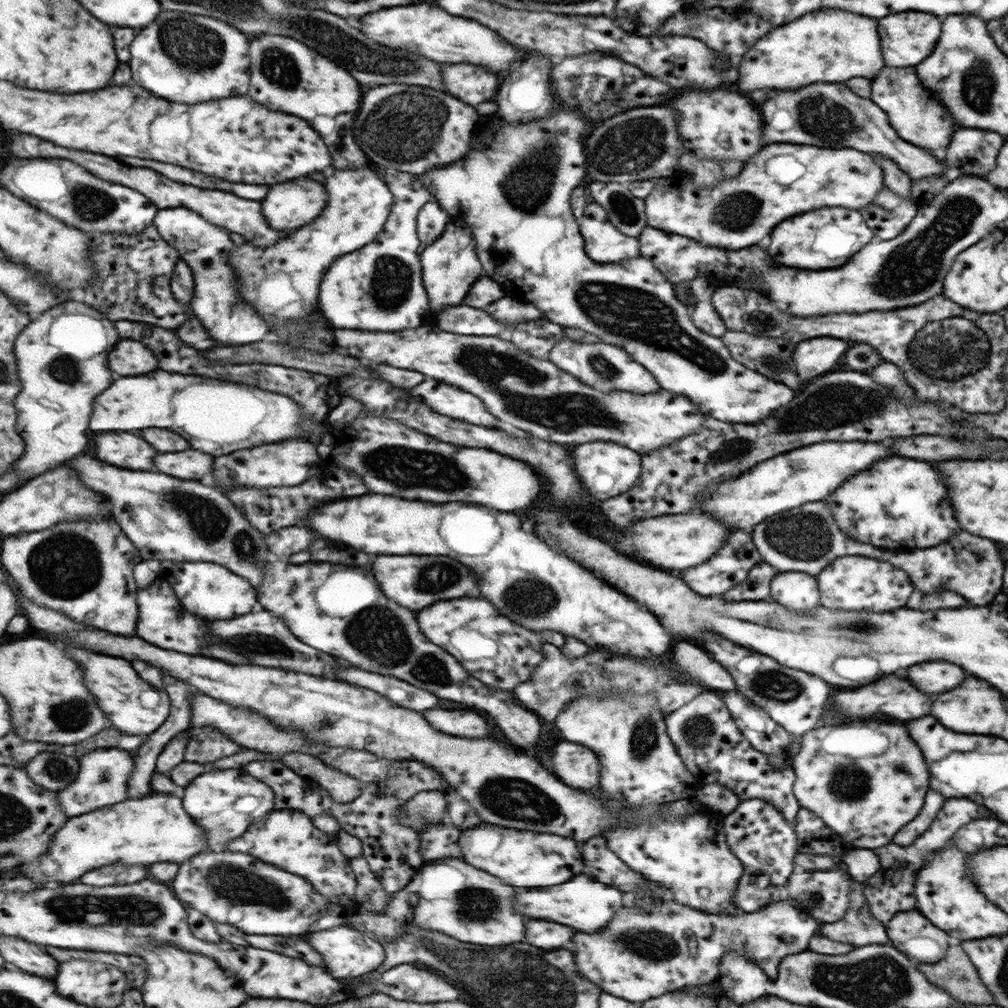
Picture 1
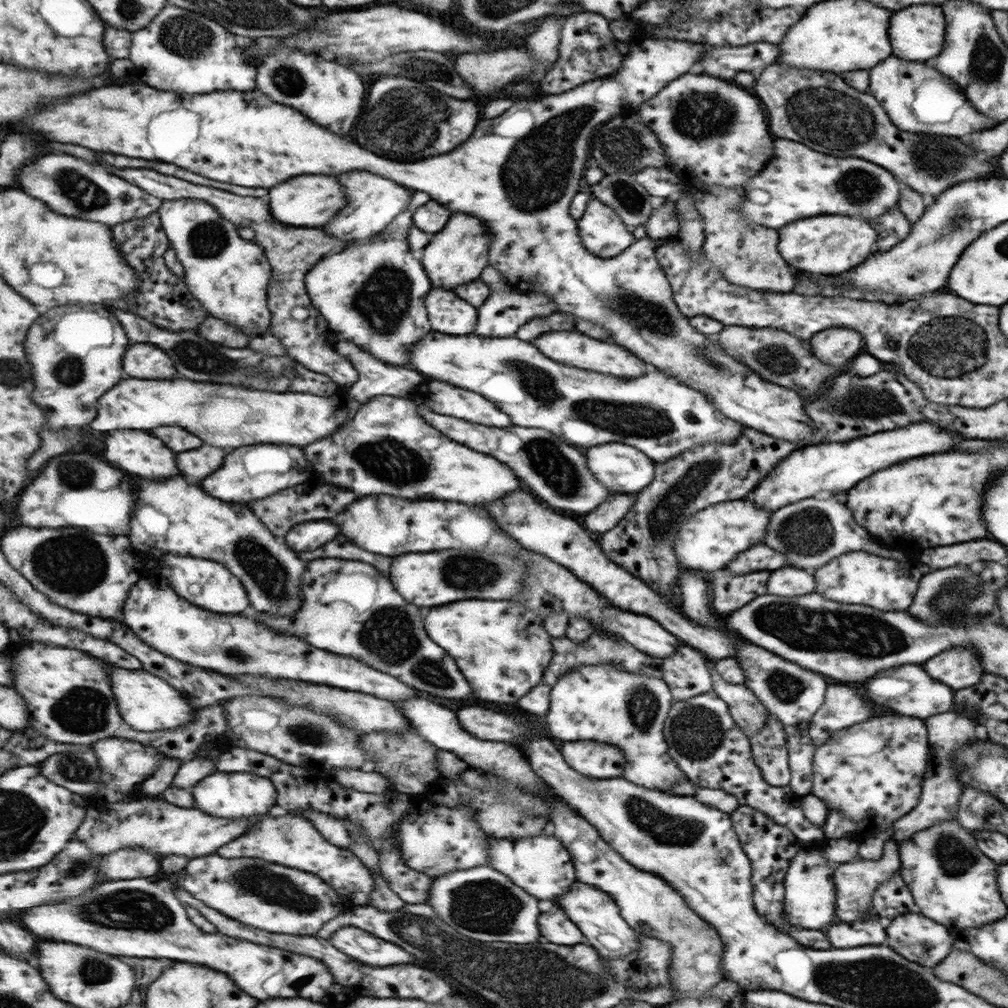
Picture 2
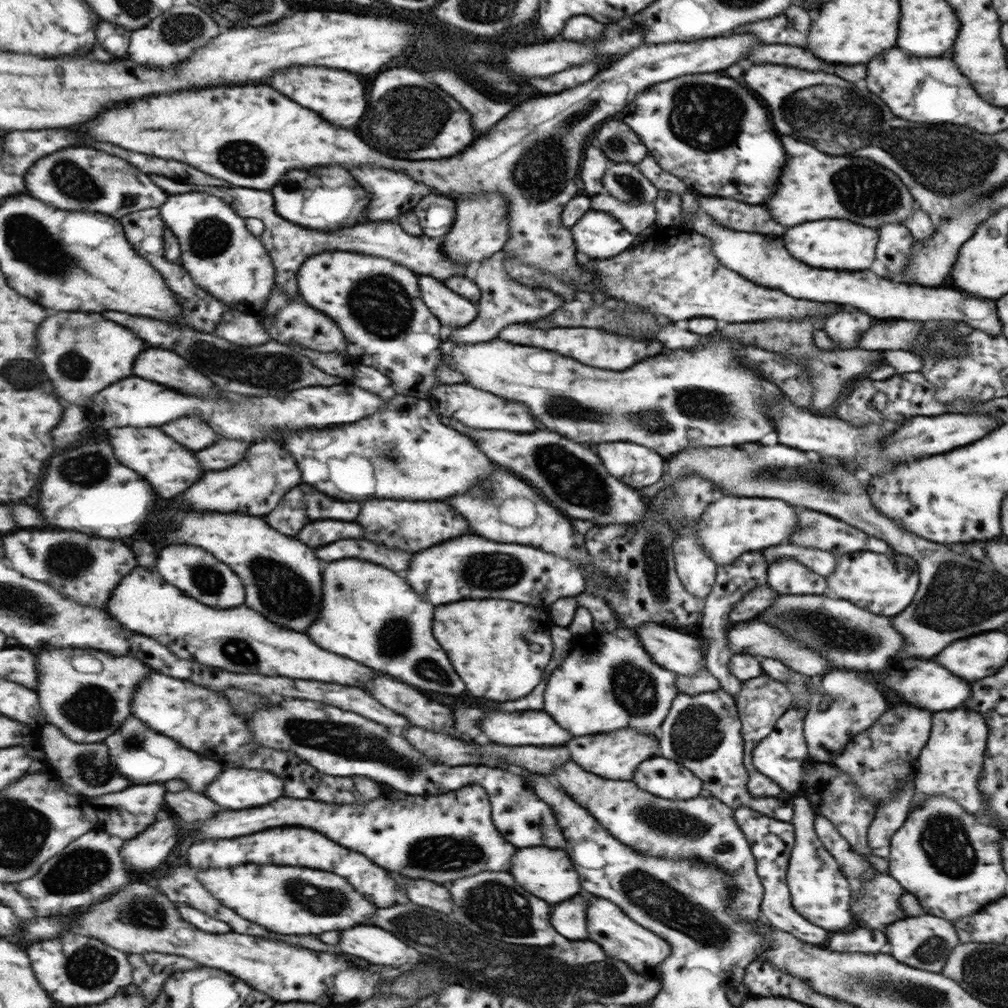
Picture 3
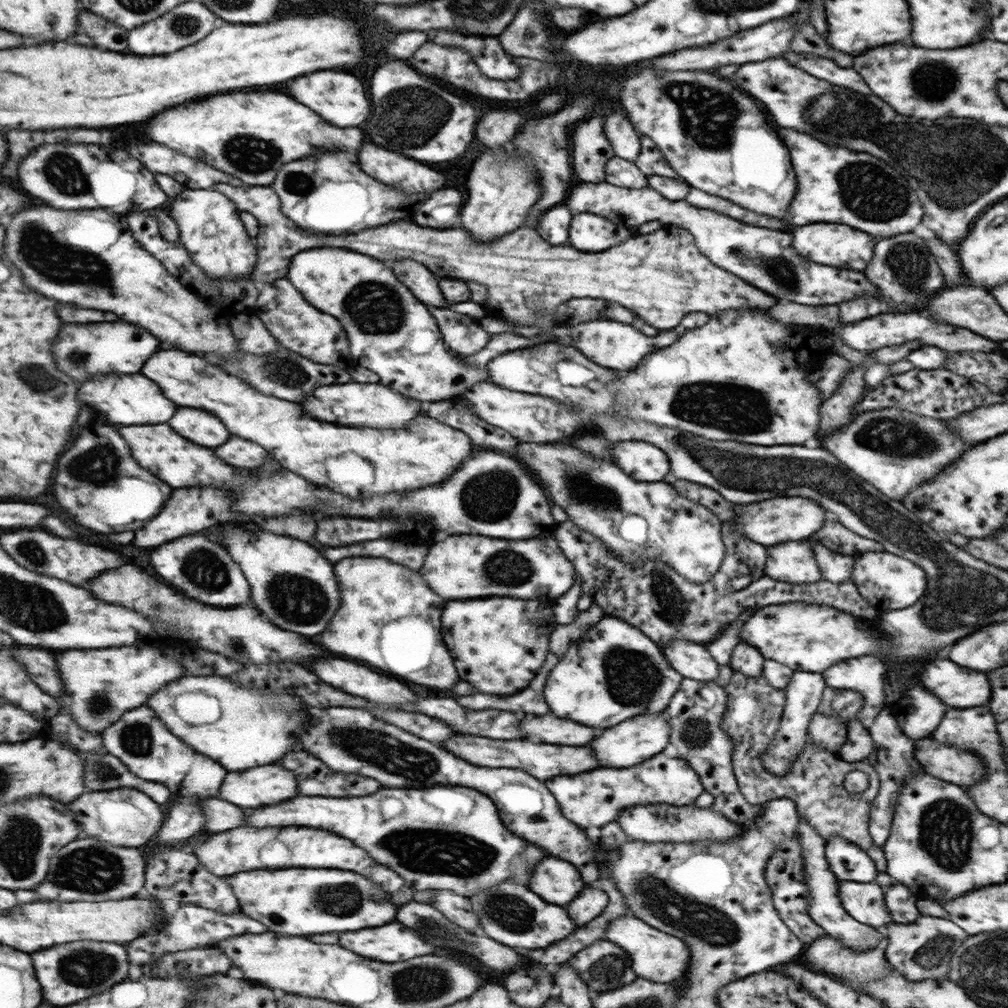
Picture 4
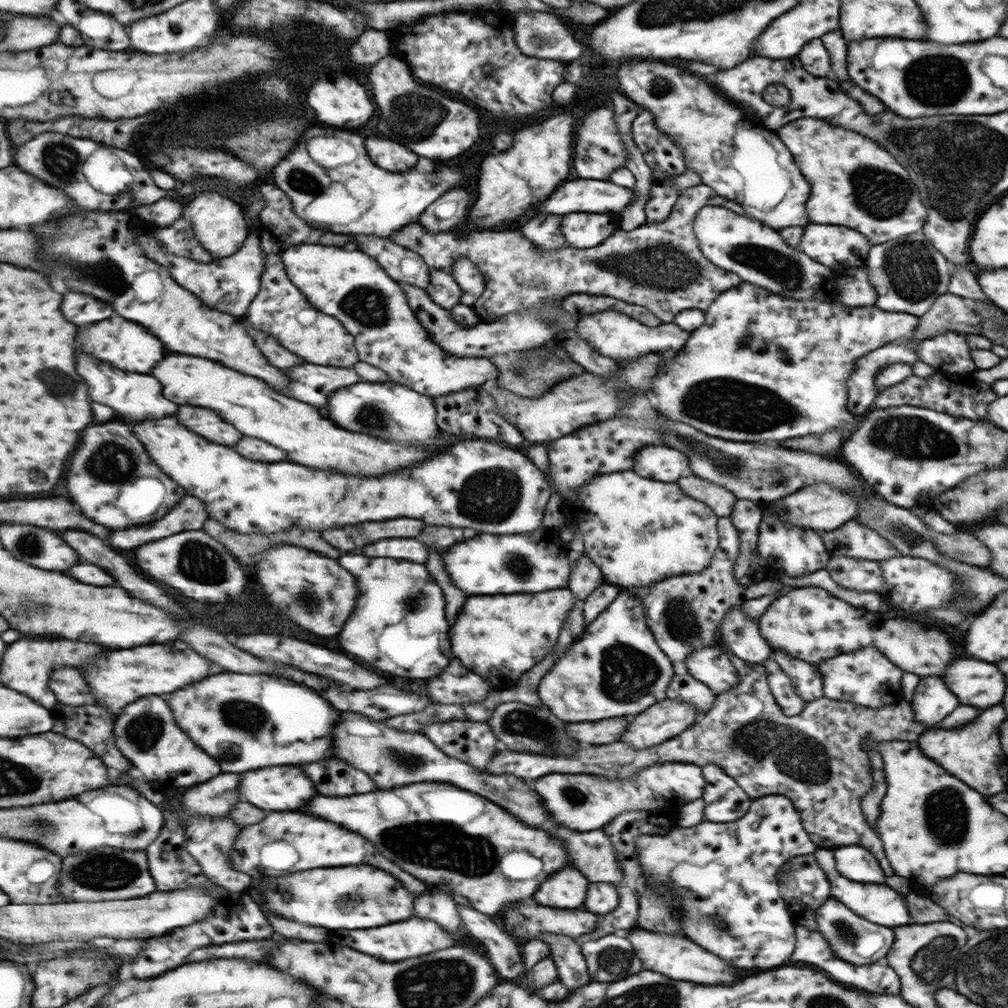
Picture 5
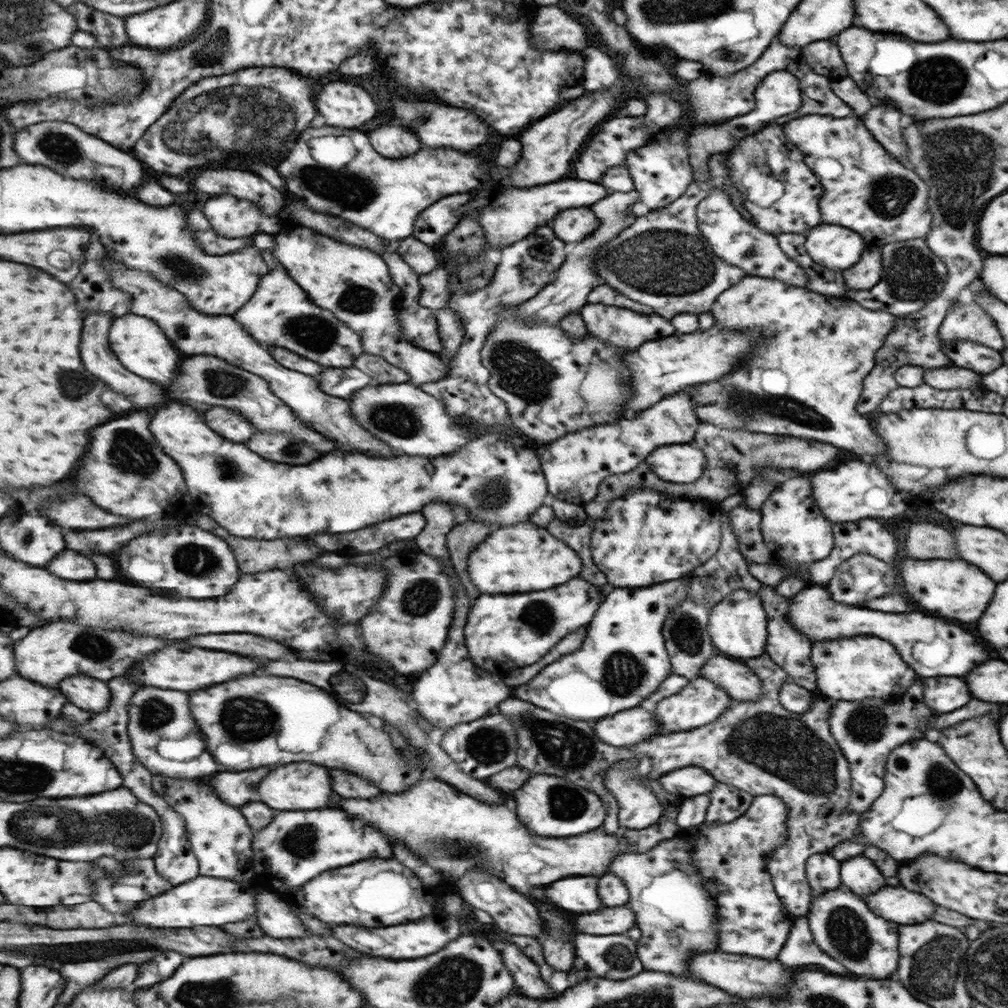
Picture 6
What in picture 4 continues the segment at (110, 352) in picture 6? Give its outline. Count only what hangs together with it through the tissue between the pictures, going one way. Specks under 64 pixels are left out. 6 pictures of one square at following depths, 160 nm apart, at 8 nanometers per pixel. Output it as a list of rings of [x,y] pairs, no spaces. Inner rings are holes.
[[[115,374],[115,376],[99,376],[95,380],[89,380],[83,384],[79,390],[79,398],[87,404],[93,404],[97,410],[105,412],[107,420],[113,424],[121,426],[135,426],[135,424],[165,424],[169,422],[175,412],[177,404],[173,404],[159,384],[155,384],[151,378],[135,374],[135,376],[125,376],[125,374]]]

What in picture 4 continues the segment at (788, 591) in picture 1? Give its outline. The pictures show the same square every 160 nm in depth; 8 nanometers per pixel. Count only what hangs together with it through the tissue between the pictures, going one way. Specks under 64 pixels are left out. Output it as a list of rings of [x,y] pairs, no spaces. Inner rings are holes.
[[[788,541],[765,547],[764,576],[789,584],[811,584],[821,578],[810,542]]]

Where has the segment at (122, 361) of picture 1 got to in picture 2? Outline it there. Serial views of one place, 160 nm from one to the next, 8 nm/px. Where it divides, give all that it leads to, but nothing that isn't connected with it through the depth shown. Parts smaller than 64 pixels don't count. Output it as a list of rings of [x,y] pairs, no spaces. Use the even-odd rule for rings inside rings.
[[[131,344],[131,352],[127,352],[127,374],[133,378],[181,378],[179,372],[175,362],[153,344]]]

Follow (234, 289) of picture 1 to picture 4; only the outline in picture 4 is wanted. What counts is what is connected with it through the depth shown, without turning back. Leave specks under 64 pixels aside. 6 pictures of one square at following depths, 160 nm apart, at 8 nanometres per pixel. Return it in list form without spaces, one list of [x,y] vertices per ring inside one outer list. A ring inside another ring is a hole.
[[[185,190],[175,198],[169,209],[171,216],[178,222],[180,242],[209,278],[253,279],[260,250],[256,238],[247,230],[241,210],[234,200],[215,190]]]

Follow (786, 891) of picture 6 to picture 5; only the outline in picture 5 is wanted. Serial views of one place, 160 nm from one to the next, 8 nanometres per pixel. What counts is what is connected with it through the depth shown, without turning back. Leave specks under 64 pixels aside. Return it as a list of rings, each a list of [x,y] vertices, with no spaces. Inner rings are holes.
[[[727,650],[725,652],[739,672],[737,686],[719,694],[719,700],[714,700],[715,708],[710,708],[711,712],[705,712],[681,734],[674,736],[673,739],[666,740],[665,743],[658,744],[657,747],[635,750],[629,744],[622,742],[609,743],[607,746],[591,745],[587,750],[577,750],[571,758],[543,756],[543,754],[533,756],[533,754],[505,749],[499,751],[492,758],[486,770],[494,775],[517,775],[522,778],[524,783],[531,784],[535,779],[551,773],[588,774],[610,779],[630,779],[631,775],[637,774],[642,768],[654,764],[683,763],[696,764],[698,767],[716,764],[717,767],[722,768],[723,772],[727,772],[727,776],[735,776],[735,780],[739,780],[739,784],[743,784],[743,788],[747,788],[747,796],[751,796],[751,799],[767,795],[786,796],[795,807],[795,812],[799,816],[804,831],[817,849],[857,845],[868,850],[877,859],[885,877],[894,874],[890,867],[890,861],[882,849],[881,838],[867,823],[865,814],[862,813],[861,809],[862,796],[874,786],[867,752],[861,748],[862,738],[873,736],[878,740],[915,741],[922,732],[932,727],[925,726],[913,718],[911,705],[907,701],[875,709],[852,702],[831,700],[823,696],[806,703],[798,715],[787,718],[787,715],[781,712],[781,706],[777,704],[770,692],[765,666],[762,663],[747,663],[744,660],[739,660]]]

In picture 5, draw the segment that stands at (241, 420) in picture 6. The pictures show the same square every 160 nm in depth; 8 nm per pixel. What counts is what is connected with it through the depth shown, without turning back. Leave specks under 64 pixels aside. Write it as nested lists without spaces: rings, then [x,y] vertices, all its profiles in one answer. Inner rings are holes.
[[[183,406],[177,412],[179,420],[183,416],[183,424],[187,428],[195,428],[201,436],[207,436],[207,440],[215,440],[217,444],[235,446],[244,434],[230,421],[225,422],[217,412],[209,408],[197,408],[197,406]]]

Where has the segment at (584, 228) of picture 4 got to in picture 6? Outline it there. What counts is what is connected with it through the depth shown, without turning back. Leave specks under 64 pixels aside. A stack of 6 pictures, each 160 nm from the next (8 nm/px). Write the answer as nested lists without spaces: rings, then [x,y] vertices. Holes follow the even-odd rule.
[[[569,208],[567,212],[558,212],[549,226],[553,234],[564,243],[581,242],[586,239],[598,226],[599,219],[593,216],[589,208]]]

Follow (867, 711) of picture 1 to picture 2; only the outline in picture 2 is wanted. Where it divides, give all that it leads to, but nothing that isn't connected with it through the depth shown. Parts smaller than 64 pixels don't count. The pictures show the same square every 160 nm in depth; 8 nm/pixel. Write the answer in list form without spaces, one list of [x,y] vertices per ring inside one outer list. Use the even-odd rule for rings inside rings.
[[[905,664],[899,668],[877,672],[873,678],[869,678],[865,682],[864,691],[867,700],[871,700],[877,706],[891,708],[893,712],[897,712],[897,715],[913,716],[923,720],[933,716],[933,714],[947,712],[951,706],[951,700],[953,700],[953,692],[947,686],[933,682],[929,676],[925,676],[921,666],[917,666],[917,664]]]

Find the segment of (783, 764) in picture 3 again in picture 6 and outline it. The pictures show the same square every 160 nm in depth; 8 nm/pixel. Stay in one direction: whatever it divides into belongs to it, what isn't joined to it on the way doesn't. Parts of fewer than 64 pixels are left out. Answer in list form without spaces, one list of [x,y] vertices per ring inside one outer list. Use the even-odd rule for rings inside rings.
[[[760,583],[760,589],[756,593],[765,611],[769,617],[769,622],[766,623],[767,632],[769,633],[766,638],[765,654],[770,656],[770,659],[779,666],[779,668],[786,670],[787,676],[790,681],[795,680],[795,684],[798,684],[801,688],[805,688],[809,691],[817,691],[817,674],[814,673],[814,665],[810,661],[810,650],[812,643],[808,638],[801,634],[801,629],[797,629],[794,623],[791,623],[789,619],[789,611],[794,598],[783,598],[779,595],[775,595],[774,586],[769,584]]]

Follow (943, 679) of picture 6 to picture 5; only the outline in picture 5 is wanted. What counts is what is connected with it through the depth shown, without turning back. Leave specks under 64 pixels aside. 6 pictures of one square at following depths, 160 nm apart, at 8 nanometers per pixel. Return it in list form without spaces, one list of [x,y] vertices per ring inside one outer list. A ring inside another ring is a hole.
[[[919,678],[910,700],[913,718],[934,728],[957,706],[957,698],[939,678]]]

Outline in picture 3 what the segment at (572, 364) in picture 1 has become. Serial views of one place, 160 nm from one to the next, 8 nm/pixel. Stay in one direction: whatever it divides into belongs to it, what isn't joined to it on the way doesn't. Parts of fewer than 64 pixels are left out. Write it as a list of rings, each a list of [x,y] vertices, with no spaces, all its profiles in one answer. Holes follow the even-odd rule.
[[[518,322],[517,324],[507,325],[499,338],[515,344],[544,348],[550,352],[561,354],[561,356],[573,358],[581,364],[593,368],[603,368],[603,370],[615,370],[615,372],[625,370],[625,368],[641,362],[647,356],[655,356],[659,352],[665,352],[664,346],[659,342],[657,344],[635,342],[631,338],[607,334],[607,332],[601,332],[601,330],[595,330],[595,328],[529,328],[524,323]]]

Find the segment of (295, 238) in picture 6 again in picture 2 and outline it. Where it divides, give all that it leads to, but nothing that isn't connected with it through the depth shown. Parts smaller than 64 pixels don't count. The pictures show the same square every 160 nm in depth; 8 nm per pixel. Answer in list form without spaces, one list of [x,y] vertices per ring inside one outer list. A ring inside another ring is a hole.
[[[417,192],[406,210],[382,231],[382,237],[351,246],[345,252],[333,254],[329,258],[325,256],[306,276],[307,292],[310,293],[314,307],[329,321],[332,330],[339,333],[340,340],[349,340],[350,344],[369,350],[379,360],[395,366],[412,368],[409,352],[433,331],[426,300],[434,285],[421,259],[415,257],[409,244],[409,228],[415,225],[415,211],[431,200],[431,196],[425,192]]]

